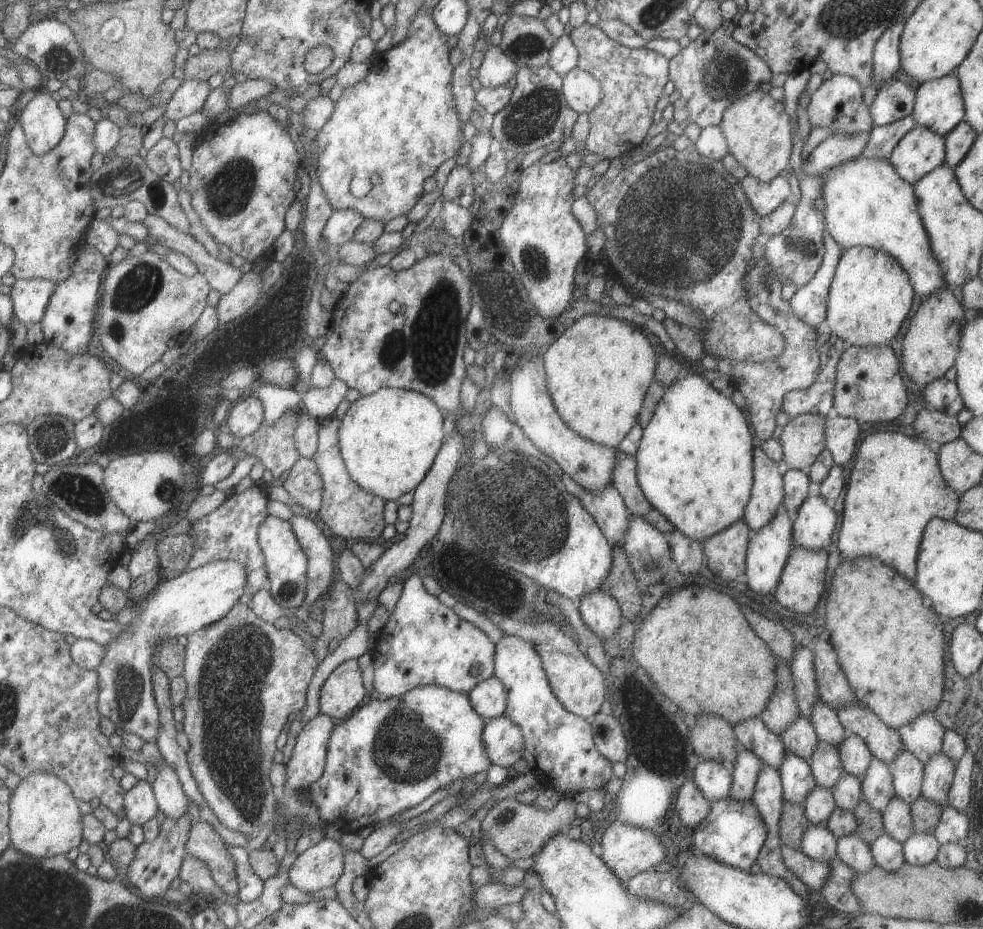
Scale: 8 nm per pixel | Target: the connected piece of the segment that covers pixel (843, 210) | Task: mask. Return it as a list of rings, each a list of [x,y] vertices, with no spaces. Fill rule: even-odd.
[[[877,158],[851,159],[829,168],[821,178],[825,232],[829,233],[837,245],[844,250],[853,246],[869,246],[887,254],[889,258],[895,258],[895,262],[905,270],[913,292],[921,301],[935,294],[941,286],[948,286],[943,279],[943,270],[931,253],[929,238],[917,211],[913,188],[899,178],[890,162]]]

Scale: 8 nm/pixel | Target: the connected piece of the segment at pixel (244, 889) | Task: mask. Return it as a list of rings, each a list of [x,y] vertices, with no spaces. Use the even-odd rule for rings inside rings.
[[[228,846],[229,854],[235,858],[237,876],[239,876],[239,899],[243,903],[253,902],[262,894],[261,878],[251,870],[250,852],[241,846]]]

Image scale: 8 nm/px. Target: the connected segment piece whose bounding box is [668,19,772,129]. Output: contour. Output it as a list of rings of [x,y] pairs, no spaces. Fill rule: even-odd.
[[[723,19],[716,30],[701,30],[697,38],[668,61],[669,81],[681,95],[680,98],[687,102],[689,116],[686,122],[695,123],[699,129],[719,127],[729,104],[757,90],[768,93],[772,88],[769,68],[755,52],[733,40],[731,32],[734,28],[733,22]]]

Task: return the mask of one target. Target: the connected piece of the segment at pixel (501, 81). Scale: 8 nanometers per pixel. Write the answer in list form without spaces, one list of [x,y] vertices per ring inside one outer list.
[[[489,45],[484,52],[484,58],[477,69],[477,79],[481,87],[495,89],[505,85],[516,74],[517,66],[498,46]]]

